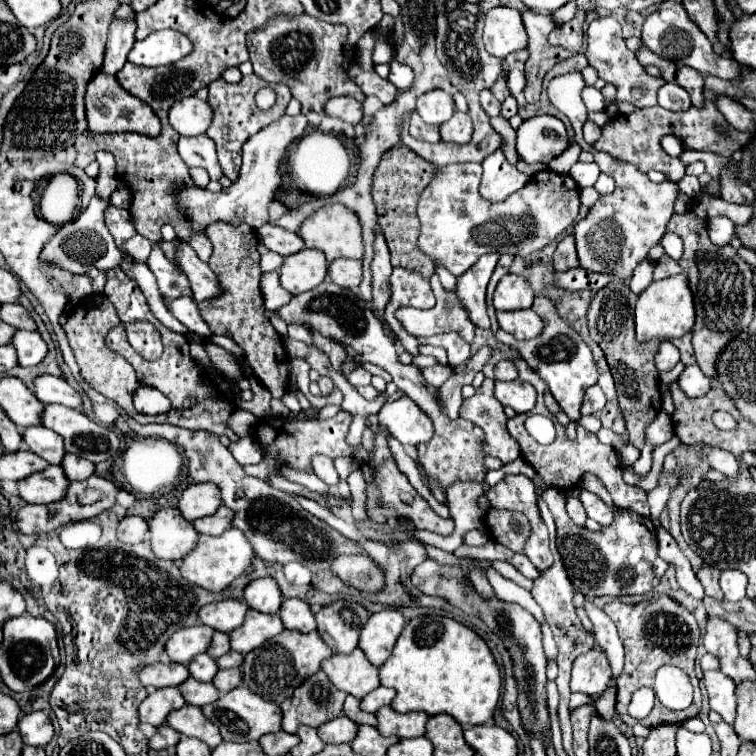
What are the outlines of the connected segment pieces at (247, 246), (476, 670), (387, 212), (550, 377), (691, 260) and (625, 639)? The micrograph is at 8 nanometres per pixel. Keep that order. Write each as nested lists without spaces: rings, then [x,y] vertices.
[[[217,222],[207,228],[207,236],[213,242],[213,256],[209,260],[209,266],[223,284],[223,292],[207,302],[198,304],[201,318],[209,324],[213,334],[231,338],[243,350],[245,362],[249,364],[253,374],[263,382],[263,386],[269,388],[269,392],[275,398],[281,398],[285,394],[285,388],[289,386],[287,354],[285,354],[283,338],[277,334],[277,330],[265,316],[263,296],[257,284],[257,276],[261,276],[261,268],[259,268],[259,252],[255,248],[257,244],[255,230],[249,228],[247,224],[233,228],[229,224]]]
[[[439,614],[431,616],[417,616],[407,622],[405,630],[401,632],[391,656],[379,670],[381,684],[387,688],[395,688],[397,696],[391,702],[395,712],[415,712],[421,710],[429,716],[433,714],[449,714],[453,716],[463,728],[485,724],[493,718],[493,710],[499,702],[501,694],[501,672],[493,660],[491,650],[487,644],[467,626]]]
[[[397,144],[391,150],[387,150],[385,156],[381,158],[381,162],[373,174],[373,188],[371,188],[373,200],[377,206],[379,226],[381,226],[381,232],[385,234],[385,240],[391,250],[391,266],[415,270],[425,280],[431,278],[431,274],[435,272],[435,266],[427,256],[421,256],[421,252],[417,252],[417,236],[419,236],[417,202],[419,202],[421,192],[435,178],[437,172],[439,172],[437,166],[433,166],[427,160],[421,160],[419,154],[405,148],[403,144]]]
[[[537,294],[535,302],[533,302],[533,310],[543,318],[545,322],[545,330],[541,336],[527,340],[527,342],[517,342],[517,340],[509,340],[509,334],[505,332],[493,332],[497,342],[513,348],[519,352],[519,356],[529,364],[529,368],[533,368],[539,378],[549,386],[549,392],[553,394],[553,398],[557,400],[557,404],[561,406],[561,410],[569,416],[569,420],[579,424],[579,406],[583,400],[583,394],[589,386],[597,384],[597,366],[593,364],[593,354],[589,350],[589,346],[581,340],[581,336],[565,322],[561,320],[561,316],[557,314],[555,302],[547,296]]]
[[[687,212],[683,216],[679,216],[679,214],[671,216],[667,230],[675,232],[683,240],[683,256],[679,262],[669,256],[663,256],[655,264],[653,280],[663,280],[663,278],[669,278],[675,274],[687,276],[689,288],[693,294],[693,302],[695,302],[695,314],[697,314],[697,320],[693,326],[693,350],[695,350],[697,366],[715,384],[719,354],[753,320],[755,286],[751,284],[753,282],[751,264],[741,260],[733,246],[713,248],[713,244],[709,244],[709,234],[707,234],[705,224],[707,222],[697,218],[693,212]]]
[[[653,596],[651,602],[645,600],[645,602],[639,602],[639,604],[611,602],[611,604],[605,604],[603,610],[615,622],[619,638],[625,646],[625,668],[623,668],[619,680],[617,680],[617,712],[619,712],[621,720],[629,726],[635,724],[635,720],[627,714],[627,706],[631,702],[631,696],[633,696],[635,690],[639,690],[643,686],[653,688],[655,672],[665,664],[681,668],[691,678],[691,684],[695,688],[693,704],[689,708],[677,712],[677,710],[665,708],[661,702],[655,702],[657,706],[653,708],[653,712],[639,722],[647,728],[655,728],[655,726],[661,726],[661,724],[681,724],[689,718],[695,718],[701,710],[701,692],[699,692],[699,682],[697,682],[697,676],[695,676],[695,670],[693,670],[695,668],[697,642],[699,642],[699,626],[697,626],[697,620],[693,618],[693,614],[669,596]]]

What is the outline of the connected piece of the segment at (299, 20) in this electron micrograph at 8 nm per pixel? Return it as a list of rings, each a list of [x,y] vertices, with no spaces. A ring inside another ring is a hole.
[[[277,16],[265,28],[249,32],[247,48],[253,72],[269,84],[287,84],[291,96],[297,98],[307,112],[323,112],[323,104],[335,96],[351,96],[359,102],[365,94],[347,76],[347,28],[321,22],[313,16]]]

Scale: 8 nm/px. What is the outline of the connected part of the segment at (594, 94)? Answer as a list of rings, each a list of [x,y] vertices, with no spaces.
[[[585,88],[583,94],[581,94],[581,98],[583,98],[587,110],[591,110],[591,112],[603,112],[605,102],[603,102],[603,94],[601,94],[599,90],[595,90],[595,88]]]

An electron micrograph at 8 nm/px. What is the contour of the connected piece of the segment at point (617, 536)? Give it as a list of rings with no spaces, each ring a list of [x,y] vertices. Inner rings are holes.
[[[547,490],[543,494],[543,500],[547,502],[553,518],[555,518],[555,526],[557,526],[557,550],[561,554],[563,566],[567,570],[567,576],[571,580],[571,586],[575,588],[575,592],[581,592],[585,598],[593,598],[593,596],[625,596],[625,594],[649,594],[659,578],[653,576],[653,572],[649,572],[649,568],[653,566],[653,560],[657,558],[657,538],[655,538],[655,526],[649,518],[641,518],[635,512],[625,512],[619,510],[617,512],[617,520],[613,520],[611,526],[607,526],[603,532],[591,532],[587,528],[579,528],[577,524],[573,524],[565,512],[565,494],[561,490]]]

